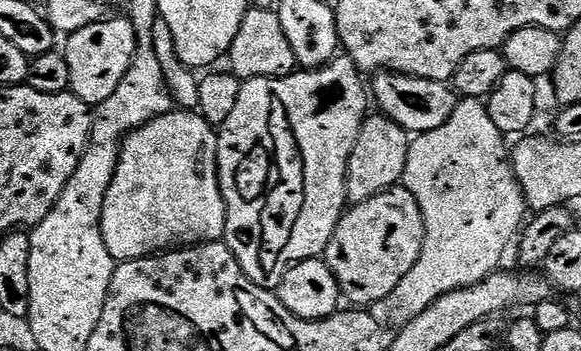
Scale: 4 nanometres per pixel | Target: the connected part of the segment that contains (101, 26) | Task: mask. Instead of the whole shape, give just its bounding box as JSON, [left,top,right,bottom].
[63,17,137,107]

